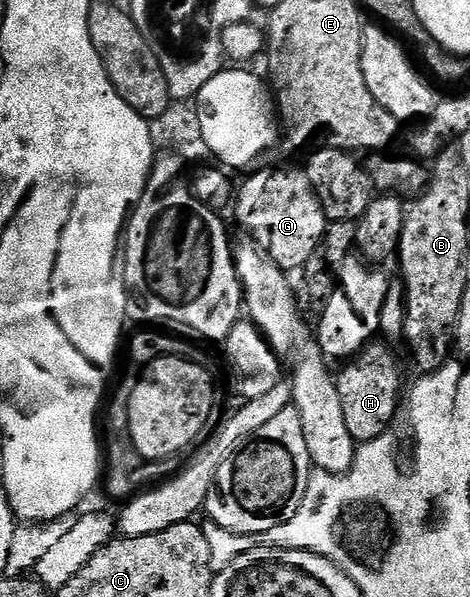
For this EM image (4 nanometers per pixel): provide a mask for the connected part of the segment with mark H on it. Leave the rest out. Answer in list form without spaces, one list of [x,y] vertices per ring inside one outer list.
[[[368,344],[360,354],[348,361],[337,374],[337,392],[341,396],[341,413],[345,415],[345,428],[357,444],[377,440],[392,428],[395,409],[399,406],[399,362],[387,346]]]

